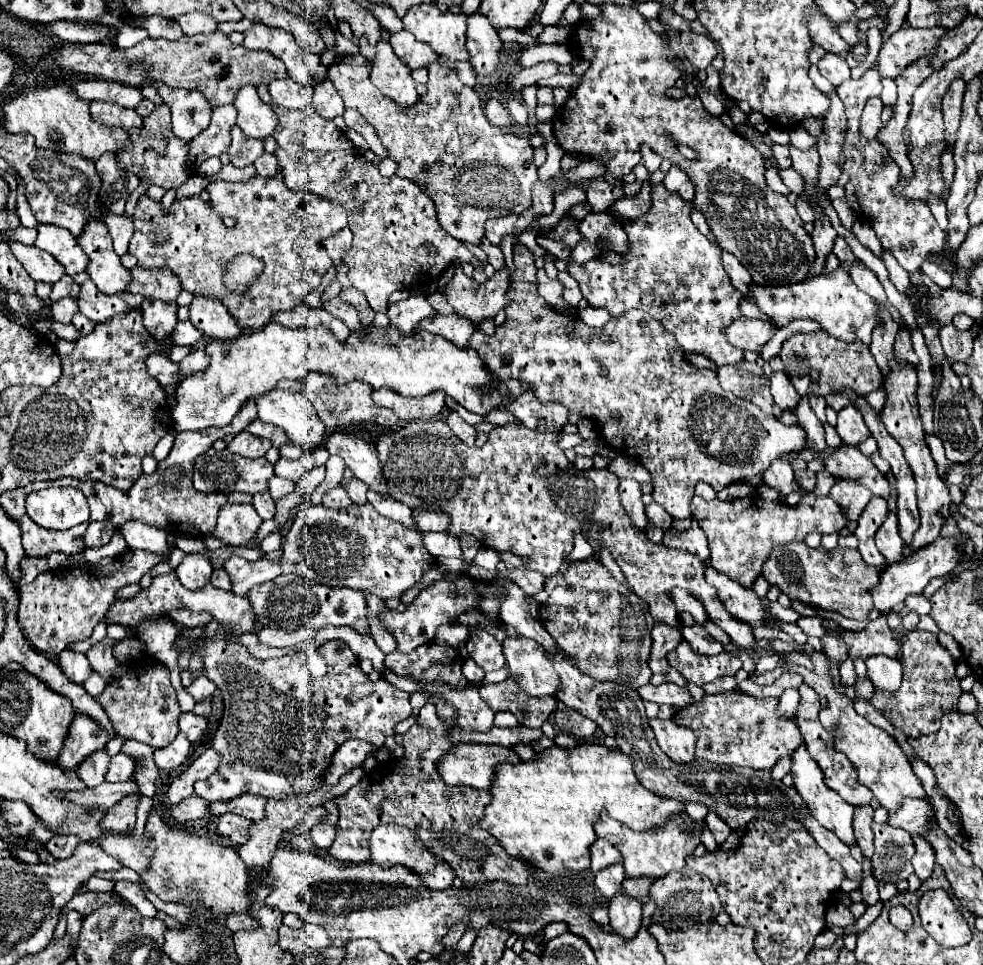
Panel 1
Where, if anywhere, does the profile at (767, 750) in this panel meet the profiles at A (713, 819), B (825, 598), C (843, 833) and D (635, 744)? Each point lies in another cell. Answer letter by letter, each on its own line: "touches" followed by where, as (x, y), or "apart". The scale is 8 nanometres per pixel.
A: apart
B: apart
C: touches (796, 749)
D: touches (731, 765)

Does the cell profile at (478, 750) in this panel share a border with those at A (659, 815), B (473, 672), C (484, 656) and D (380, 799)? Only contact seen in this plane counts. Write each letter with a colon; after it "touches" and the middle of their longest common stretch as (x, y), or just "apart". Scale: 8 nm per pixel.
A: touches (497, 768)
B: apart
C: apart
D: touches (456, 784)

